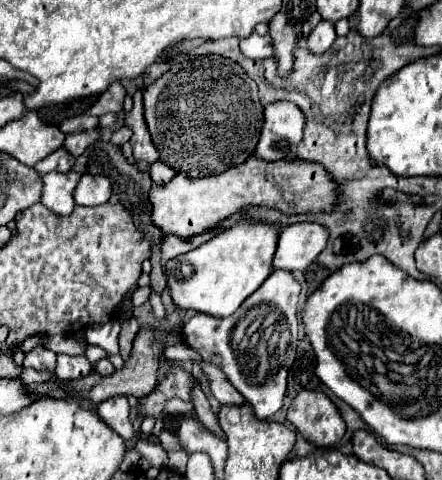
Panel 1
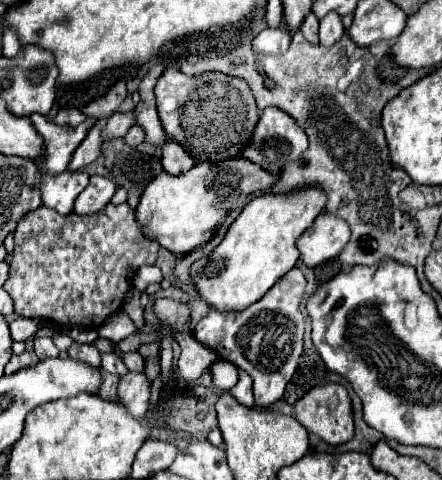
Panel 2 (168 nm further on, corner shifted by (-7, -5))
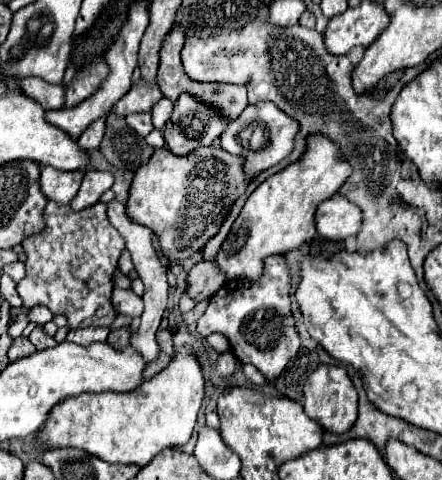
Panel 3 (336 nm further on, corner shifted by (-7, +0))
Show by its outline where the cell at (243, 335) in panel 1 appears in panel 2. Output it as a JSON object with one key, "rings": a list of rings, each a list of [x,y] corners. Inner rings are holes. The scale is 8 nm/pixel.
{"rings":[[[295,266],[255,304],[235,314],[209,310],[209,314],[193,330],[197,342],[213,348],[217,356],[223,354],[227,362],[245,370],[253,378],[253,394],[259,408],[269,408],[283,398],[285,386],[293,378],[299,356],[303,354],[305,320],[299,306],[305,284],[303,272]]]}

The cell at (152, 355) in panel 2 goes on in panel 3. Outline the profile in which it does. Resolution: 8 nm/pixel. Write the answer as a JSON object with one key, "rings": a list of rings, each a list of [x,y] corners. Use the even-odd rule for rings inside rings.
{"rings":[[[159,329],[157,331],[157,343],[167,355],[173,355],[173,335],[171,335],[169,329]]]}

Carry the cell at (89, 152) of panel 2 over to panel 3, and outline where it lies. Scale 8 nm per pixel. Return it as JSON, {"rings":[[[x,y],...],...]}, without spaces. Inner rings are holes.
{"rings":[[[99,117],[91,123],[91,127],[87,127],[81,135],[79,135],[79,145],[83,149],[97,149],[101,139],[103,139],[103,131],[105,131],[105,117]]]}

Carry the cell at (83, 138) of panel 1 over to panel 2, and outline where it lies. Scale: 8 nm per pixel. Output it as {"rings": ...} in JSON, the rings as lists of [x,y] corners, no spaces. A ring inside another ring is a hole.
{"rings":[[[115,112],[115,114],[107,120],[107,126],[103,128],[103,142],[123,138],[133,124],[135,124],[135,114],[133,114],[133,112],[131,112],[131,114]]]}

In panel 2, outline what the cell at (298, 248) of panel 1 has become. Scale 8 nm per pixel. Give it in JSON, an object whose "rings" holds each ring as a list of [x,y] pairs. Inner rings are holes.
{"rings":[[[319,214],[317,220],[297,240],[301,264],[315,268],[335,258],[349,242],[351,230],[345,220],[329,214]]]}

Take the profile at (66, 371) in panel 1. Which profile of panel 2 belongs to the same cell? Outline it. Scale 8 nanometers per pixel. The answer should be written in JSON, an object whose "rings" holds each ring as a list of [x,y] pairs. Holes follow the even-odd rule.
{"rings":[[[75,342],[67,354],[73,358],[73,360],[79,360],[79,362],[85,362],[85,364],[91,364],[93,368],[97,368],[101,364],[101,354],[97,352],[97,348],[93,344],[79,344]]]}

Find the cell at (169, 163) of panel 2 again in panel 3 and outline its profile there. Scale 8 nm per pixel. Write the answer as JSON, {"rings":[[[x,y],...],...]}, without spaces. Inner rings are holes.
{"rings":[[[181,95],[173,103],[173,115],[167,121],[163,135],[167,147],[175,155],[189,155],[197,147],[211,145],[227,127],[227,119],[219,111],[211,111],[193,95]]]}

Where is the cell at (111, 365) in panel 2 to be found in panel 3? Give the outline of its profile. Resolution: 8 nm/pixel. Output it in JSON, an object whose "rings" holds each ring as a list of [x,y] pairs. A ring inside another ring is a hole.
{"rings":[[[125,325],[125,327],[121,327],[121,329],[113,329],[113,331],[109,333],[109,337],[107,337],[107,343],[111,343],[111,345],[113,345],[113,347],[117,347],[117,349],[127,347],[127,345],[129,345],[131,335],[133,335],[131,327],[129,327],[129,325]]]}

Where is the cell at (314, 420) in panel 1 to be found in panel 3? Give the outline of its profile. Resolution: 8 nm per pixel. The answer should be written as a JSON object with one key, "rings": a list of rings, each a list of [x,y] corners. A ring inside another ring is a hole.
{"rings":[[[319,365],[305,381],[303,387],[305,413],[315,419],[325,431],[347,433],[357,421],[357,389],[353,387],[347,369],[343,365]]]}

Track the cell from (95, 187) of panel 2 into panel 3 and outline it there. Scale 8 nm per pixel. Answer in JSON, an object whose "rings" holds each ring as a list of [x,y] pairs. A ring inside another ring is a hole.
{"rings":[[[87,171],[77,195],[71,201],[71,207],[75,211],[81,211],[85,207],[95,205],[99,201],[99,197],[107,189],[111,189],[111,185],[113,185],[113,175],[109,171]]]}

